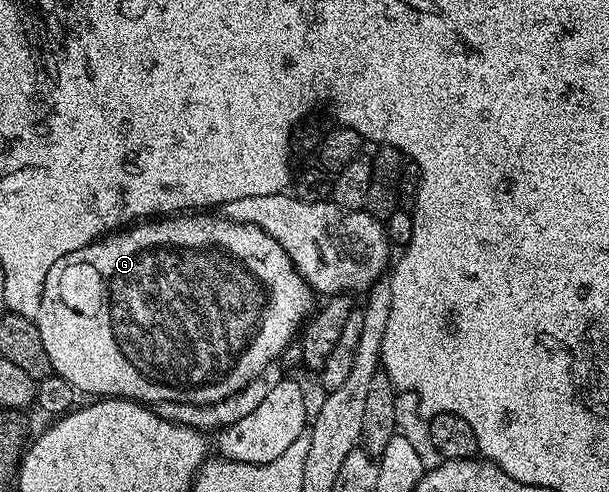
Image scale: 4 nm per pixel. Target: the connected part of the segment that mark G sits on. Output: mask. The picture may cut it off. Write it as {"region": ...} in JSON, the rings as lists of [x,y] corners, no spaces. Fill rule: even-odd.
{"region":[[[174,213],[168,217],[153,217],[148,221],[137,221],[132,225],[126,226],[124,229],[118,229],[100,239],[95,243],[89,243],[83,249],[75,249],[71,253],[67,253],[67,257],[59,257],[59,261],[55,261],[55,265],[51,265],[51,269],[45,278],[41,300],[39,301],[39,311],[35,316],[35,322],[39,331],[39,338],[42,342],[42,349],[50,359],[52,374],[58,375],[64,381],[70,383],[75,392],[89,395],[85,397],[112,397],[115,399],[135,399],[146,405],[154,403],[166,403],[167,401],[175,401],[176,403],[214,403],[223,397],[233,395],[262,374],[261,370],[288,345],[289,342],[294,342],[295,336],[298,334],[299,328],[310,318],[311,312],[314,310],[315,292],[304,279],[298,275],[293,263],[287,257],[287,253],[275,240],[267,233],[263,233],[263,229],[254,227],[252,223],[236,223],[224,217],[218,217],[213,213]]]}

